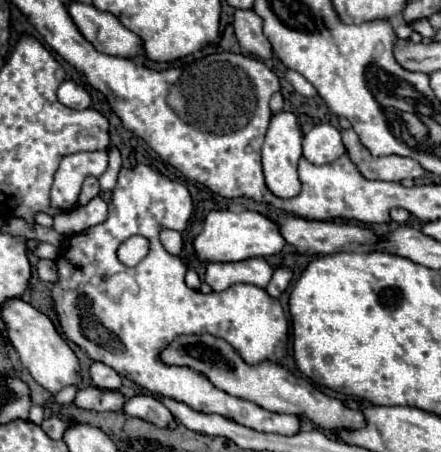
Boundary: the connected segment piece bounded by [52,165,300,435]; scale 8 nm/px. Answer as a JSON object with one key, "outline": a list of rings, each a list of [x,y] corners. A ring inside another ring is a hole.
{"outline":[[[138,165],[136,169],[122,169],[118,183],[114,187],[114,199],[108,205],[108,219],[102,225],[96,225],[80,235],[72,235],[68,241],[68,249],[56,261],[60,281],[52,285],[52,299],[54,299],[54,309],[58,313],[58,321],[62,325],[62,331],[78,347],[82,347],[90,355],[90,359],[110,365],[112,369],[116,369],[118,373],[124,373],[130,381],[138,383],[140,387],[148,389],[150,393],[160,393],[164,397],[172,397],[172,399],[182,401],[200,413],[218,413],[226,419],[232,419],[232,421],[236,421],[248,429],[254,429],[254,431],[296,435],[300,431],[298,415],[282,415],[282,413],[264,411],[262,407],[258,407],[252,401],[244,401],[244,399],[232,397],[232,395],[216,389],[204,375],[200,375],[188,367],[170,367],[170,365],[164,365],[158,361],[158,351],[162,347],[166,347],[180,333],[212,333],[216,337],[222,337],[248,363],[260,363],[264,359],[282,361],[282,357],[286,357],[286,335],[289,333],[288,319],[280,301],[272,299],[264,289],[254,287],[254,285],[246,285],[246,283],[236,283],[223,292],[211,292],[204,295],[199,290],[186,287],[184,263],[180,261],[180,257],[170,255],[162,247],[158,233],[164,227],[184,231],[190,215],[192,215],[192,197],[184,185],[170,181],[168,177],[152,171],[148,165]],[[132,235],[142,235],[150,241],[150,253],[134,269],[122,265],[116,257],[118,245]],[[122,271],[130,273],[136,279],[140,291],[138,291],[138,295],[122,295],[122,301],[116,301],[106,293],[106,279],[116,275],[116,273],[122,273]]]}

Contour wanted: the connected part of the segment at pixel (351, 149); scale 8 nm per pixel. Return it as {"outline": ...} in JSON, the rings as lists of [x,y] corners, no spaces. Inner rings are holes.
{"outline":[[[352,129],[342,131],[342,143],[346,147],[348,157],[358,167],[360,175],[366,179],[402,181],[402,179],[418,179],[424,175],[424,169],[410,157],[400,157],[400,155],[372,157]]]}

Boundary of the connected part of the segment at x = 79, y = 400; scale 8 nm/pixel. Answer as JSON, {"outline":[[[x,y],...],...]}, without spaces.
{"outline":[[[98,387],[80,389],[76,393],[74,403],[82,409],[94,409],[94,411],[120,411],[126,403],[126,397],[120,391],[106,391]]]}

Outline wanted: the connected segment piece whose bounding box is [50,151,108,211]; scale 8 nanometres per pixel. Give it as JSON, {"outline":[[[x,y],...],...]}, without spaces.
{"outline":[[[92,151],[92,153],[74,153],[62,159],[52,185],[52,207],[68,211],[76,205],[80,187],[88,175],[100,177],[108,167],[108,153],[106,151]]]}

